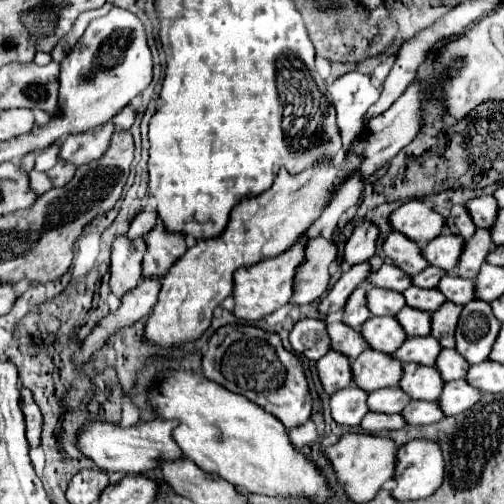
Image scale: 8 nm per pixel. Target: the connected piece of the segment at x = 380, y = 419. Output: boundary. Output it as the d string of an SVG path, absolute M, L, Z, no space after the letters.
M367 413L359 427L367 433L377 433L377 431L387 431L387 429L401 429L401 427L405 427L405 419L401 415Z

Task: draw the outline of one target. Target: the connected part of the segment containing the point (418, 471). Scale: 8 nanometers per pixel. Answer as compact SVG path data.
M413 439L405 445L399 445L397 449L397 463L395 463L395 489L391 491L393 499L397 501L417 501L433 495L439 485L443 483L443 473L445 473L445 463L441 455L441 447L435 441L425 441L425 439Z

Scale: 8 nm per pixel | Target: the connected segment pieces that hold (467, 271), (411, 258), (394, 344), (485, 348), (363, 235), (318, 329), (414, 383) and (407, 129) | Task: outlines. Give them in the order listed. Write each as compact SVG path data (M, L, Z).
M477 229L471 239L465 241L463 253L459 257L459 267L457 275L463 279L475 279L479 267L485 263L487 253L493 249L493 241L487 229Z
M391 231L385 237L383 253L407 275L417 275L427 267L427 261L423 261L423 255L419 253L419 245L397 231Z
M369 317L363 323L361 333L371 349L387 355L395 353L399 345L403 345L403 341L407 339L403 327L395 321L395 317Z
M471 301L461 311L455 329L455 349L469 365L487 361L499 327L501 323L493 317L489 303Z
M363 221L355 227L353 235L349 237L349 241L345 243L345 253L343 253L343 261L351 267L351 265L357 265L357 263L365 263L373 257L375 253L375 245L377 245L377 235L379 235L379 229L369 223L369 221Z
M301 319L293 327L289 343L295 353L301 353L311 361L321 359L329 351L329 337L325 331L325 323L321 319Z
M403 365L403 377L397 387L415 401L437 401L443 389L443 379L435 367Z
M411 83L405 89L405 93L385 113L381 113L379 117L369 119L369 125L367 127L371 131L369 131L367 139L357 141L357 145L351 147L357 155L363 155L365 157L365 161L363 161L363 165L359 169L363 175L371 175L377 165L393 159L403 147L407 147L415 139L415 135L419 133L419 129L423 125L423 119L421 119L421 103L423 103L421 85L419 83Z

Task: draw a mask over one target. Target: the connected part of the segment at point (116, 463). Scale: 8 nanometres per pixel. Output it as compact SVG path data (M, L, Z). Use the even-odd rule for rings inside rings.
M153 419L149 423L137 423L133 427L121 427L105 421L85 423L83 431L79 433L77 447L83 455L93 459L101 471L125 471L125 473L143 473L151 471L159 465L161 459L177 459L183 453L171 439L171 431L175 429L177 421Z

